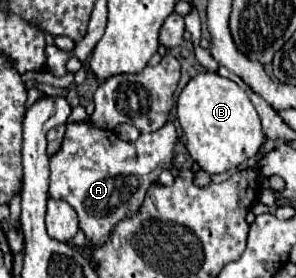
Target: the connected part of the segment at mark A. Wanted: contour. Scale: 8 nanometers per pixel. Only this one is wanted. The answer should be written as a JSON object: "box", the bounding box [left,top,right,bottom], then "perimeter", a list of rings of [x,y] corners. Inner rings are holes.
{"box":[49,120,177,244],"perimeter":[[[91,120],[69,122],[61,150],[49,158],[49,194],[69,202],[79,216],[79,228],[85,236],[95,244],[103,244],[113,224],[137,212],[149,184],[157,180],[163,168],[171,166],[175,144],[177,130],[171,122],[157,132],[141,134],[135,142],[125,142],[115,132],[97,128]]]}

